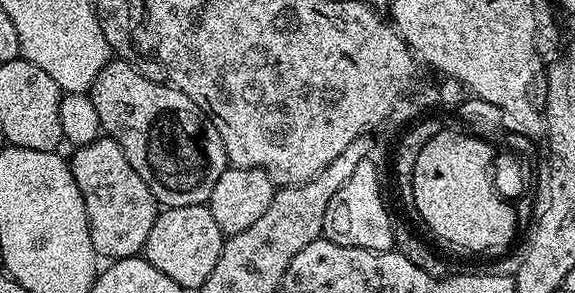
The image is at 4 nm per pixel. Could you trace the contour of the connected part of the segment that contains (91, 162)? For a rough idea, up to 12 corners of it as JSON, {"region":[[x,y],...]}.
{"region":[[113,139],[71,153],[90,241],[139,256],[156,198]]}

